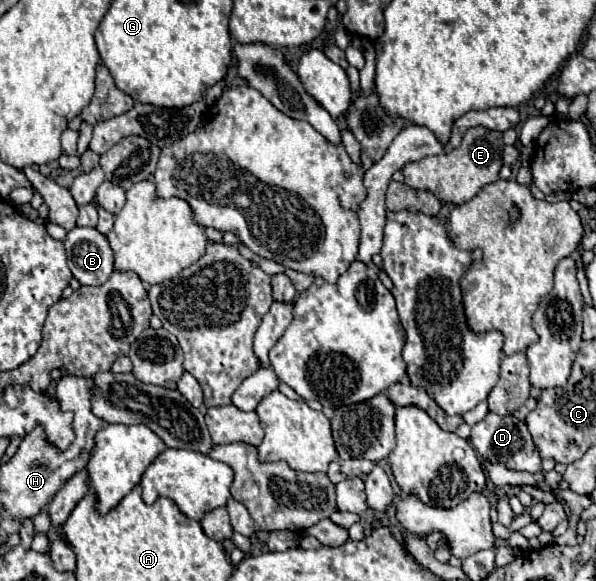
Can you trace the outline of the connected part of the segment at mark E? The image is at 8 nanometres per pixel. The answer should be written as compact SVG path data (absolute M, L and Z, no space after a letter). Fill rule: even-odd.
M471 127L465 131L463 141L457 149L445 153L445 155L427 155L419 161L409 161L403 167L405 183L415 189L429 189L437 195L437 199L445 203L461 205L475 197L485 185L495 183L499 179L499 169L503 153L503 137L499 131L489 131L485 127Z

